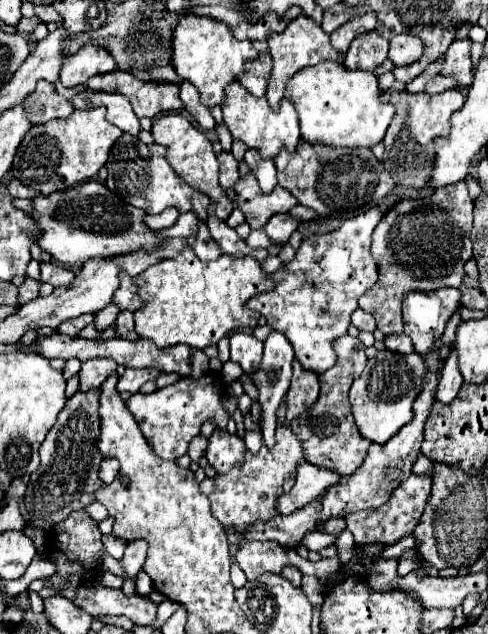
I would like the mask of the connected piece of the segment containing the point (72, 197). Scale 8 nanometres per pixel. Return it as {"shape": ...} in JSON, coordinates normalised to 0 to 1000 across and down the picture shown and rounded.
{"shape":[[[180,285],[102,308],[78,308],[66,314],[66,326],[70,333],[61,342],[78,358],[74,383],[86,396],[107,402],[107,409],[148,424],[168,421],[184,405],[230,405],[287,390],[311,393],[328,380],[328,374],[299,358],[295,333],[230,311],[230,301],[205,285]]]}

